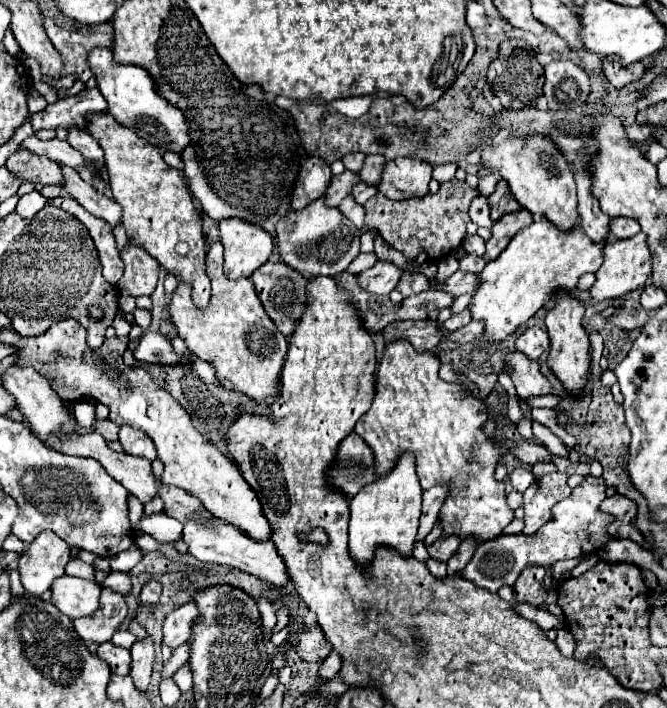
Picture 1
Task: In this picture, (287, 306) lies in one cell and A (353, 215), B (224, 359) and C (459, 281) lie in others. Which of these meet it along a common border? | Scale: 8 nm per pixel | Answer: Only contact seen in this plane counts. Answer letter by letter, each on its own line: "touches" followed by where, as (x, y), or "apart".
A: apart
B: touches (265, 310)
C: apart

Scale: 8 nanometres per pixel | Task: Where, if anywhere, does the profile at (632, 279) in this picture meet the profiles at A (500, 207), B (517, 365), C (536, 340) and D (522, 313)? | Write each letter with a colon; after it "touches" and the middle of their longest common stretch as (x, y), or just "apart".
A: apart
B: apart
C: apart
D: touches (602, 258)

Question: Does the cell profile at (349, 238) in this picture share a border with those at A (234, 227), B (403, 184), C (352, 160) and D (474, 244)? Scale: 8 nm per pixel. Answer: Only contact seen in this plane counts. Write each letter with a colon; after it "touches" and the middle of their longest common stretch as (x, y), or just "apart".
A: touches (274, 244)
B: apart
C: apart
D: apart

